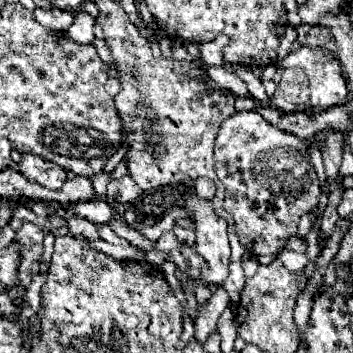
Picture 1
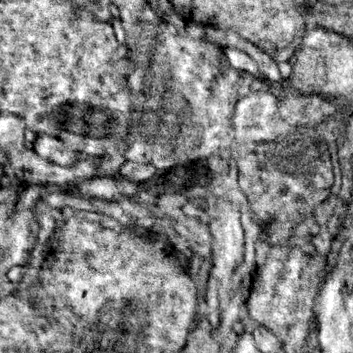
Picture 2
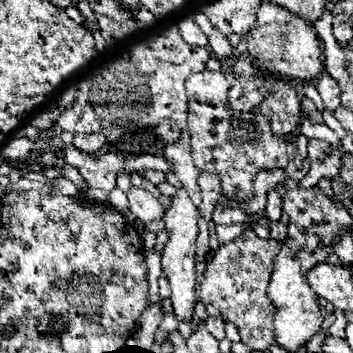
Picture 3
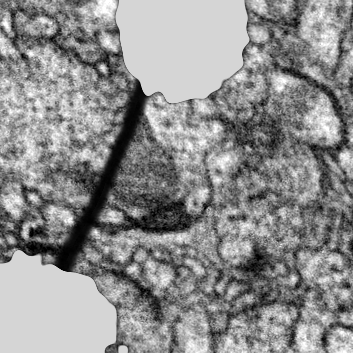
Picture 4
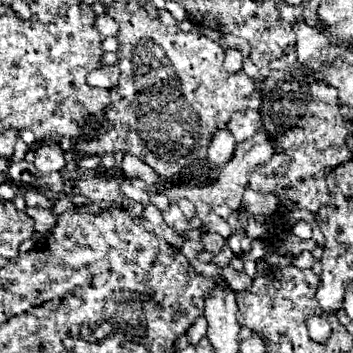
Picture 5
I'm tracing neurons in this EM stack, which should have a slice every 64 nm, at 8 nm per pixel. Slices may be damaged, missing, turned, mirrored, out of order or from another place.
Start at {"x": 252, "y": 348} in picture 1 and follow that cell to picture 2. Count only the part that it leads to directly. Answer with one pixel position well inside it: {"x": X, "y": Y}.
{"x": 264, "y": 340}

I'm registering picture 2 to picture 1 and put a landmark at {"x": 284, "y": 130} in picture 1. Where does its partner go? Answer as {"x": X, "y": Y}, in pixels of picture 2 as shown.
{"x": 299, "y": 112}

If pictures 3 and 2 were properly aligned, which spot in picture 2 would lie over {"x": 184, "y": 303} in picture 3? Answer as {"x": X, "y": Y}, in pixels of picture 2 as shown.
{"x": 230, "y": 320}

